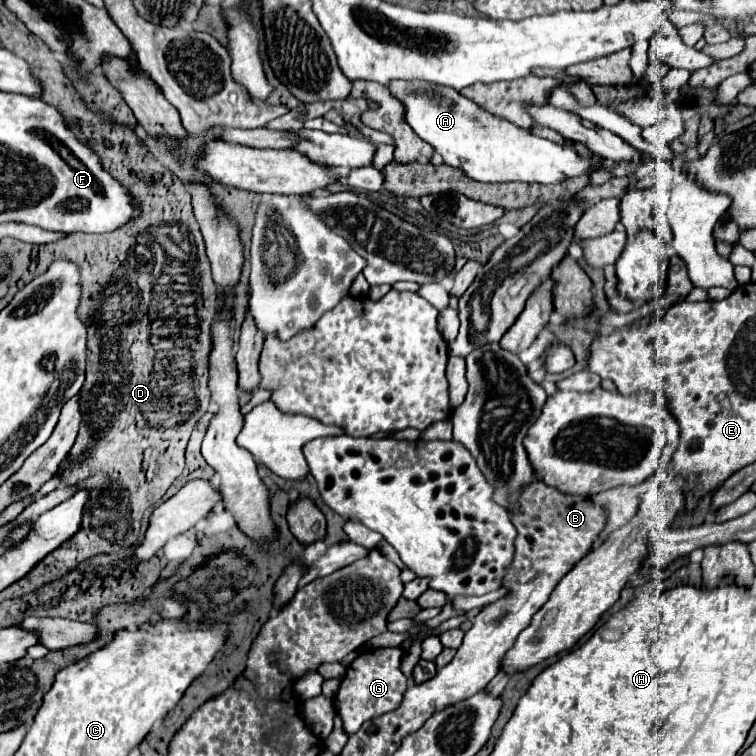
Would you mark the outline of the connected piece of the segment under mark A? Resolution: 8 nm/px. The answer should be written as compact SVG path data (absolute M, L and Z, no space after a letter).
M393 80L389 84L393 96L403 100L407 110L407 122L421 140L431 144L437 158L449 166L463 168L463 172L481 182L539 182L551 184L571 176L579 176L591 168L589 158L581 158L569 146L559 146L549 140L541 140L529 130L517 128L507 120L501 120L463 98L459 92L447 86L429 84L421 80L403 82Z

